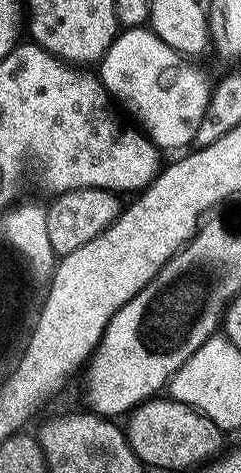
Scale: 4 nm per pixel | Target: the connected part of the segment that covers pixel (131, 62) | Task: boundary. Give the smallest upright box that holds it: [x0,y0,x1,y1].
[99,27,211,149]

